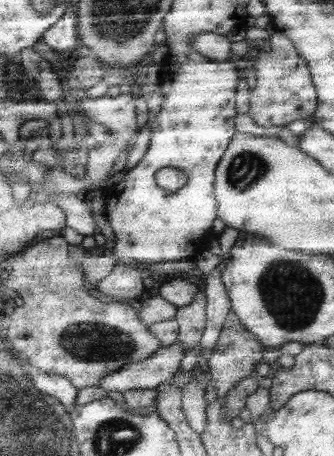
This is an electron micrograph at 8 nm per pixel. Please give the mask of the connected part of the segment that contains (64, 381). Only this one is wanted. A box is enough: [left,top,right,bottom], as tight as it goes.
[21,359,79,411]

